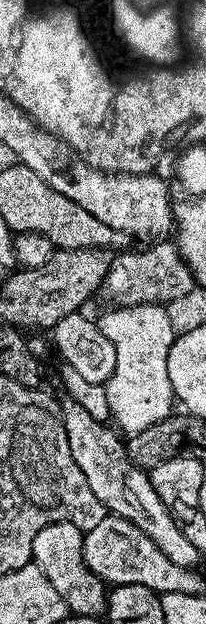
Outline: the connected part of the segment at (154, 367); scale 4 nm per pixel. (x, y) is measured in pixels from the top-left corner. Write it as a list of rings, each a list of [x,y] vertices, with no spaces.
[[[139,304],[137,308],[122,308],[119,306],[111,309],[104,317],[99,317],[100,332],[110,342],[116,345],[116,361],[114,374],[110,374],[108,383],[104,385],[108,401],[110,402],[109,417],[114,421],[115,427],[121,433],[131,434],[146,430],[146,426],[154,426],[154,422],[162,422],[173,415],[174,397],[170,386],[168,373],[168,355],[174,339],[172,320],[168,317],[169,309],[159,304]]]

